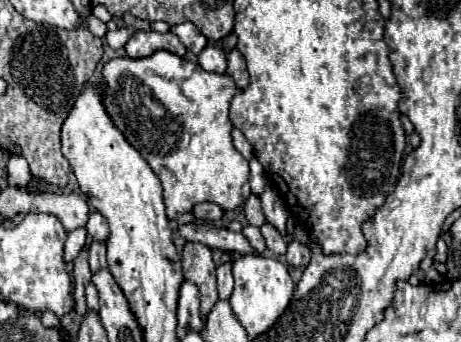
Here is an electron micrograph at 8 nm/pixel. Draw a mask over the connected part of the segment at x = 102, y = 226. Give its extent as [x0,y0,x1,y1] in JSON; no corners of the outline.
[86,212,108,244]

